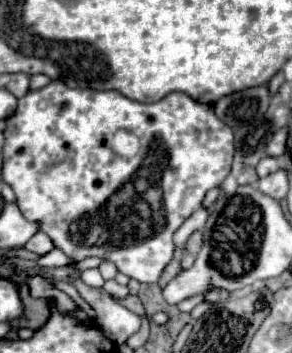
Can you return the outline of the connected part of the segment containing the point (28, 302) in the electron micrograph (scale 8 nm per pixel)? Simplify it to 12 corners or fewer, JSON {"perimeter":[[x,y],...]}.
{"perimeter":[[25,285],[19,297],[27,327],[41,327],[49,317],[47,299],[33,299]]}

